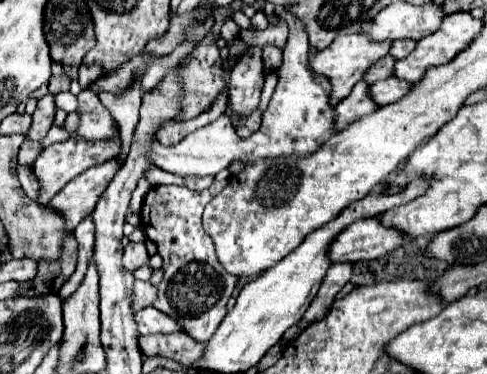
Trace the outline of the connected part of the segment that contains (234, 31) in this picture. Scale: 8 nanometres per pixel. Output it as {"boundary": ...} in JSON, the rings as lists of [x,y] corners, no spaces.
{"boundary":[[[226,19],[226,23],[222,25],[222,31],[220,31],[220,37],[222,37],[222,39],[226,39],[226,41],[230,43],[232,39],[236,39],[236,37],[238,37],[238,33],[240,33],[240,27],[234,23],[234,19]]]}

